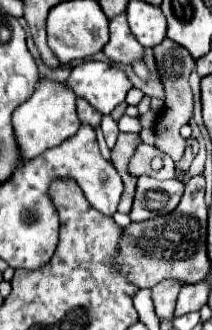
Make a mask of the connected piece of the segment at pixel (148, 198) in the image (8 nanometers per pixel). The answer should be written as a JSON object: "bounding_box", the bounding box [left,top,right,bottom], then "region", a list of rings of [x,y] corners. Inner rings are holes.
{"bounding_box":[130,177,184,221],"region":[[[138,177],[136,197],[130,211],[132,221],[146,221],[158,215],[166,215],[176,209],[184,193],[184,183],[178,179],[158,181],[152,177]]]}

